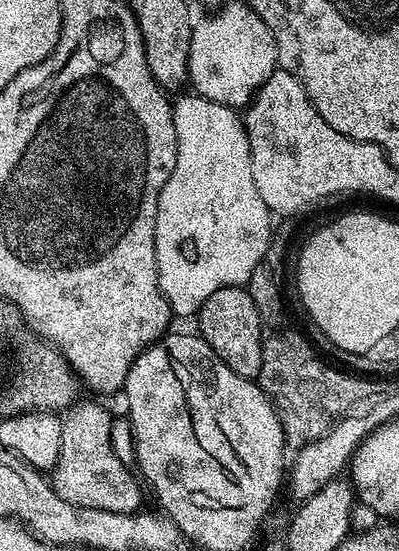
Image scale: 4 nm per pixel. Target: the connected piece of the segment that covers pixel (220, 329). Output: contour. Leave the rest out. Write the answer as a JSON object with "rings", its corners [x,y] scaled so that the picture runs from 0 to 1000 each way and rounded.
{"rings":[[[574,519],[551,523],[551,530],[531,530],[531,537],[521,537],[521,544],[511,544],[511,552],[496,561],[494,584],[494,604],[564,664],[581,668],[591,682],[644,688],[657,659],[657,597],[652,566],[642,566],[642,552],[624,525]]]}

